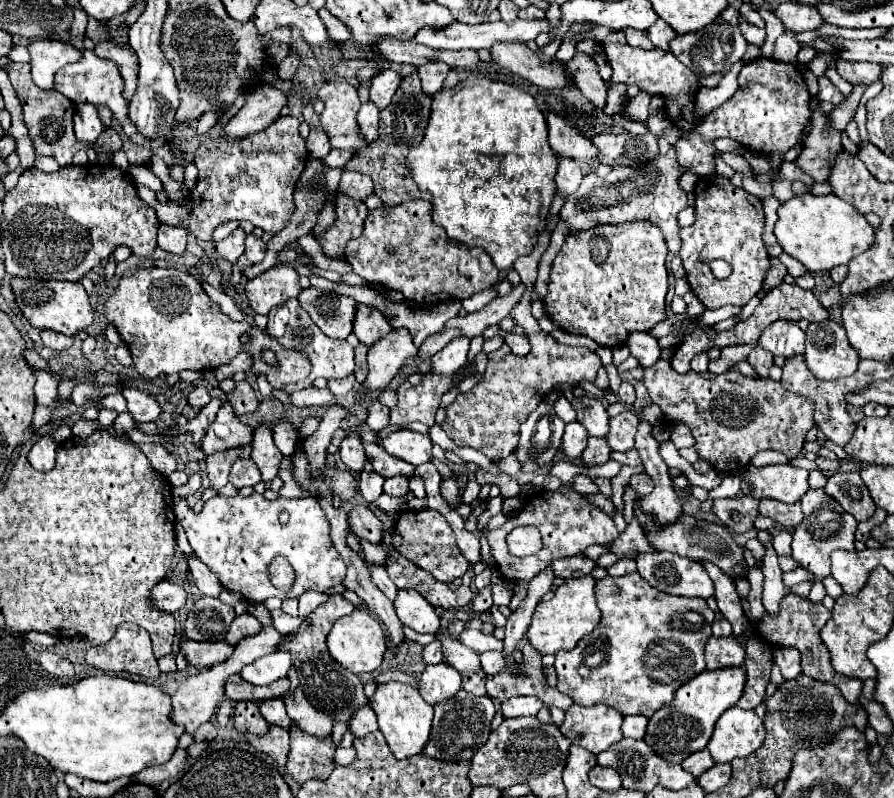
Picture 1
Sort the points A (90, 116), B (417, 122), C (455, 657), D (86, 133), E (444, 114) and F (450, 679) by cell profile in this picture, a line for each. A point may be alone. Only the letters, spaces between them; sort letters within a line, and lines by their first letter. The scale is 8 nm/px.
A D
B
C
E
F

